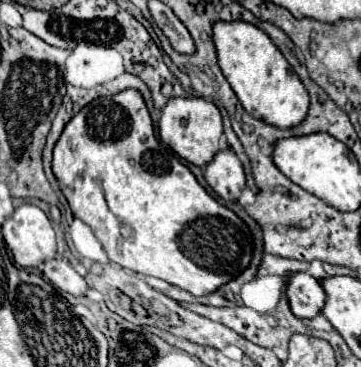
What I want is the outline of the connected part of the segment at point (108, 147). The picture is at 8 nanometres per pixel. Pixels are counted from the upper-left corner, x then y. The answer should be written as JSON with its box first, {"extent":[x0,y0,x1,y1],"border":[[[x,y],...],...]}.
{"extent":[51,88,251,296],"border":[[[135,88],[97,98],[75,114],[53,148],[51,168],[73,216],[93,230],[109,260],[123,268],[161,278],[193,296],[203,296],[215,292],[249,266],[251,236],[247,226],[227,206],[207,194],[169,146],[157,142],[145,100]]]}

